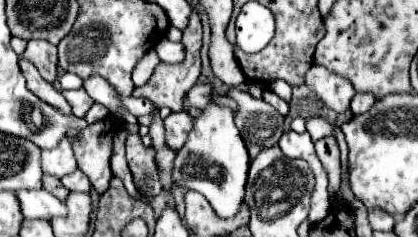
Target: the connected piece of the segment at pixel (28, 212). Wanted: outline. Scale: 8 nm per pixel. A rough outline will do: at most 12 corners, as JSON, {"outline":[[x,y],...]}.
{"outline":[[18,191],[26,219],[52,221],[66,205],[48,191]]}

